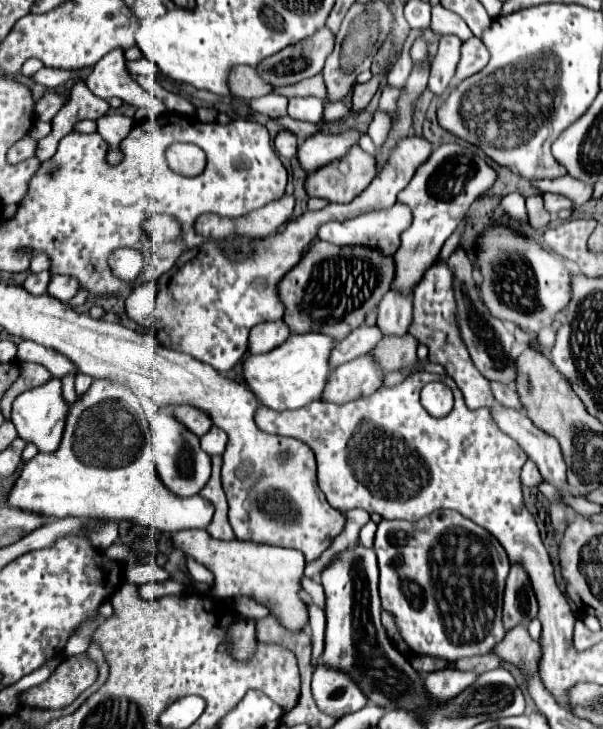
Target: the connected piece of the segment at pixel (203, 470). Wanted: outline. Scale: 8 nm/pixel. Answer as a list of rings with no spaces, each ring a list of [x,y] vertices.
[[[154,413],[148,417],[150,423],[150,447],[154,455],[154,467],[168,491],[178,497],[192,497],[210,479],[210,455],[202,451],[198,435],[194,435],[184,423],[180,423],[172,413]]]

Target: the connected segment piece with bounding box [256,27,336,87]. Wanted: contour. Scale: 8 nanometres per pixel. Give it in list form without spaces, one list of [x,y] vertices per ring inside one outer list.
[[[322,27],[312,37],[306,37],[300,43],[286,47],[278,55],[264,59],[256,71],[274,87],[314,77],[322,71],[330,51],[334,51],[334,39],[336,35],[328,27]]]

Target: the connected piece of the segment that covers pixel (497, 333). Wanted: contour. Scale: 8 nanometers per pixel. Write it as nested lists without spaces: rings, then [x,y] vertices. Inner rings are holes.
[[[460,247],[450,255],[448,265],[454,271],[454,295],[456,295],[456,305],[458,305],[460,333],[462,333],[462,339],[468,347],[468,353],[470,353],[474,365],[490,381],[514,383],[514,379],[516,379],[516,367],[514,367],[516,357],[510,353],[510,345],[514,343],[514,335],[510,333],[510,329],[500,319],[490,317],[488,309],[478,299],[476,275],[474,275],[472,261],[468,259],[468,255]]]

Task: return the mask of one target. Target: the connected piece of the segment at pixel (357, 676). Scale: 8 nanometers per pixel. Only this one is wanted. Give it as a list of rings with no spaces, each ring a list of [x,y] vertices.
[[[360,543],[340,551],[324,567],[322,587],[326,593],[324,663],[346,671],[374,705],[388,709],[426,707],[428,699],[424,693],[424,681],[418,677],[418,671],[412,669],[406,657],[392,645],[386,629],[380,623],[376,553]]]

